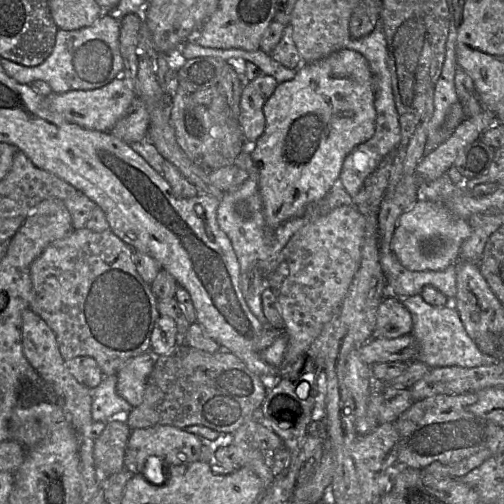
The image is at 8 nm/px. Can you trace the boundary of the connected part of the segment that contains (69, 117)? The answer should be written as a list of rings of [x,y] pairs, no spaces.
[[[118,75],[107,85],[95,90],[69,91],[63,94],[51,94],[46,97],[48,108],[61,115],[67,122],[88,130],[109,132],[125,114],[136,94],[131,80]]]

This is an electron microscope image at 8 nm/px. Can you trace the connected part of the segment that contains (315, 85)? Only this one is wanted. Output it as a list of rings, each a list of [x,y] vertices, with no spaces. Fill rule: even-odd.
[[[347,48],[338,50],[319,61],[307,64],[302,63],[302,65],[297,69],[296,76],[292,80],[278,83],[274,93],[265,102],[263,112],[265,116],[265,130],[255,141],[253,150],[251,151],[251,158],[258,169],[258,187],[263,201],[266,224],[271,229],[275,229],[282,223],[301,216],[308,204],[324,199],[331,189],[338,183],[345,158],[356,146],[368,141],[375,133],[375,89],[369,63],[360,52]]]

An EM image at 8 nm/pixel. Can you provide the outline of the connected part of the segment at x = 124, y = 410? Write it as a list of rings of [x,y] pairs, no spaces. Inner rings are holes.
[[[116,375],[104,376],[97,387],[89,389],[94,422],[118,419],[122,415],[127,415],[134,408],[117,393],[116,384]]]

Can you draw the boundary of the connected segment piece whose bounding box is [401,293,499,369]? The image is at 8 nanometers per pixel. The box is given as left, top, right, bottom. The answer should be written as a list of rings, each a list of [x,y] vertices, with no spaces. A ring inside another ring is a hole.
[[[420,293],[407,297],[401,302],[411,314],[411,335],[418,344],[416,360],[425,363],[430,369],[444,366],[474,368],[499,361],[498,358],[487,355],[478,348],[466,332],[456,308],[432,306],[424,301]]]

